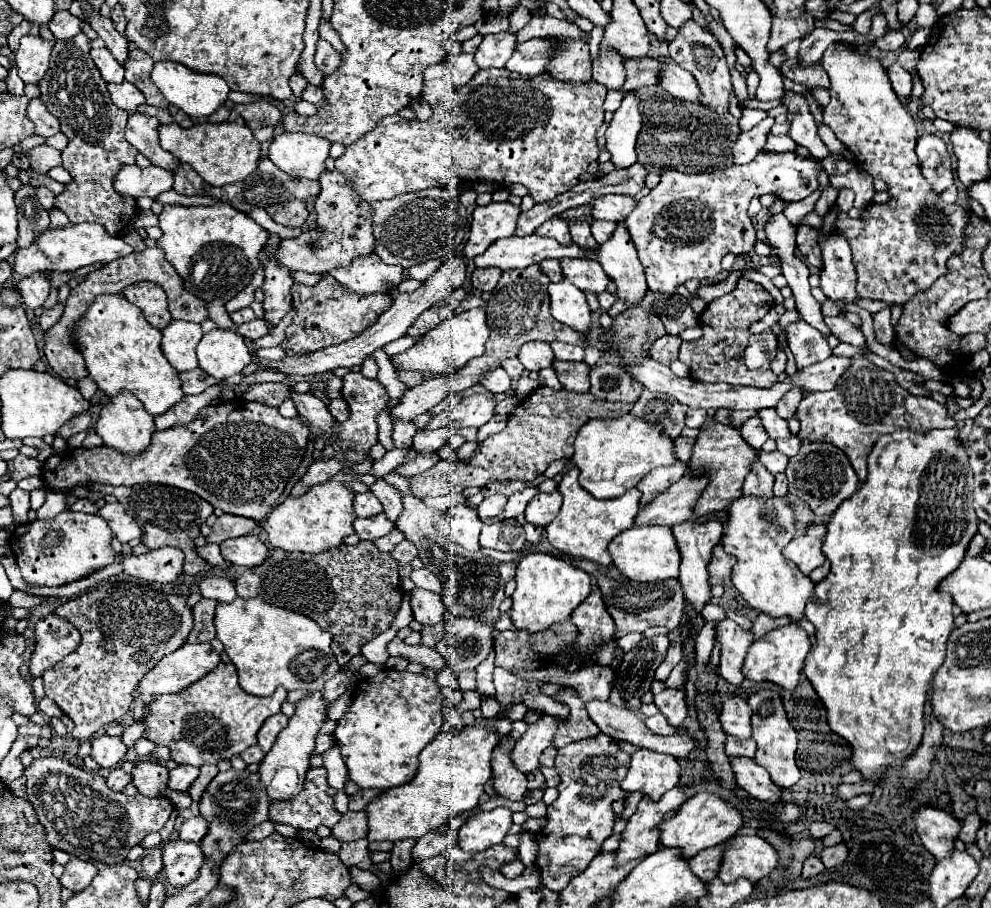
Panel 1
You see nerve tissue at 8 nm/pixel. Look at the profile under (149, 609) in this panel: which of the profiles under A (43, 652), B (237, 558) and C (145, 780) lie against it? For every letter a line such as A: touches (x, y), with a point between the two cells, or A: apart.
A: touches (70, 652)
B: apart
C: apart

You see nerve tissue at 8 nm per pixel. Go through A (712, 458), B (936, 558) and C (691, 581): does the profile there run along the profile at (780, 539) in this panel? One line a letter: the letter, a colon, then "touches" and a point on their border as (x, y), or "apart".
A: touches (732, 500)
B: touches (809, 599)
C: touches (722, 533)

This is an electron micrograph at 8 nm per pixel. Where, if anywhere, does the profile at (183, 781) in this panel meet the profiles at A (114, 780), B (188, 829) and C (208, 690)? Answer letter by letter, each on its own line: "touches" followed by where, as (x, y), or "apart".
A: apart
B: apart
C: touches (189, 764)

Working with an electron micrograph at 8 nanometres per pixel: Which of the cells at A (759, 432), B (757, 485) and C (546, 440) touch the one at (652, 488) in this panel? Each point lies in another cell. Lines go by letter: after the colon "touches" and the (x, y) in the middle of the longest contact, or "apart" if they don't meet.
A: apart
B: apart
C: apart

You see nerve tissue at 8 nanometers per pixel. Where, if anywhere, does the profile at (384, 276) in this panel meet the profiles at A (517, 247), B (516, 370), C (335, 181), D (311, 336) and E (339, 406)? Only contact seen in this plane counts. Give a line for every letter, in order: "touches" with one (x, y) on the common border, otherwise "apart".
A: apart
B: apart
C: touches (350, 262)
D: touches (352, 290)
E: apart

